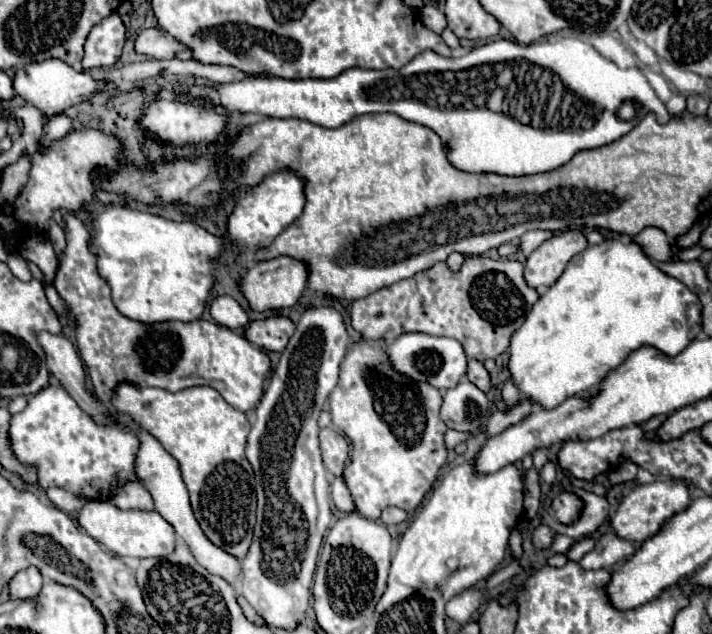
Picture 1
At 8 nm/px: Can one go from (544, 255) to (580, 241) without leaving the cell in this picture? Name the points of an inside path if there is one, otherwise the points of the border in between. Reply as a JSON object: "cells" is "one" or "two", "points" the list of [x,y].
{"cells":"one","points":[[543,252],[550,249]]}

